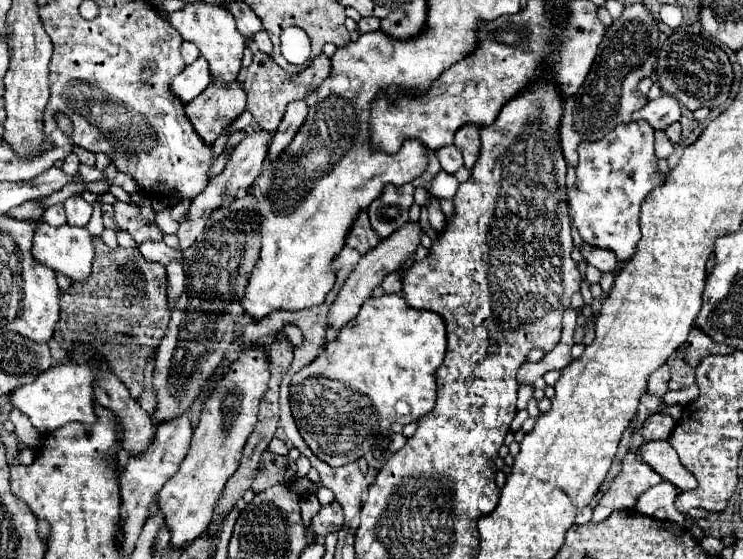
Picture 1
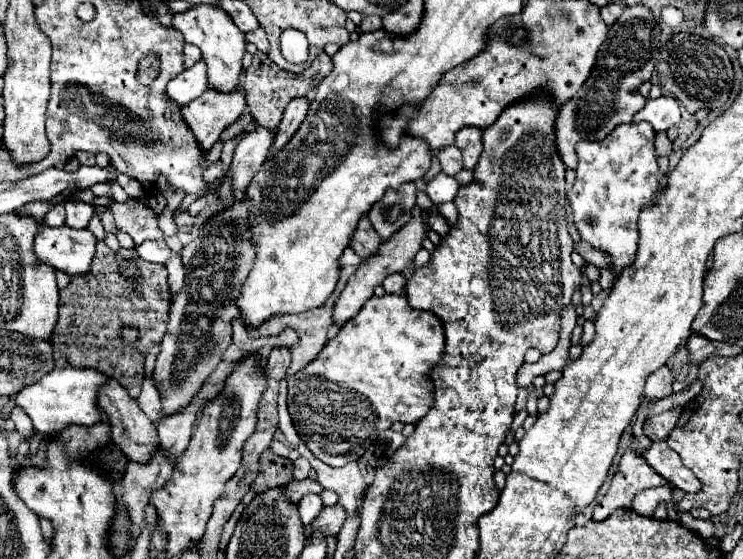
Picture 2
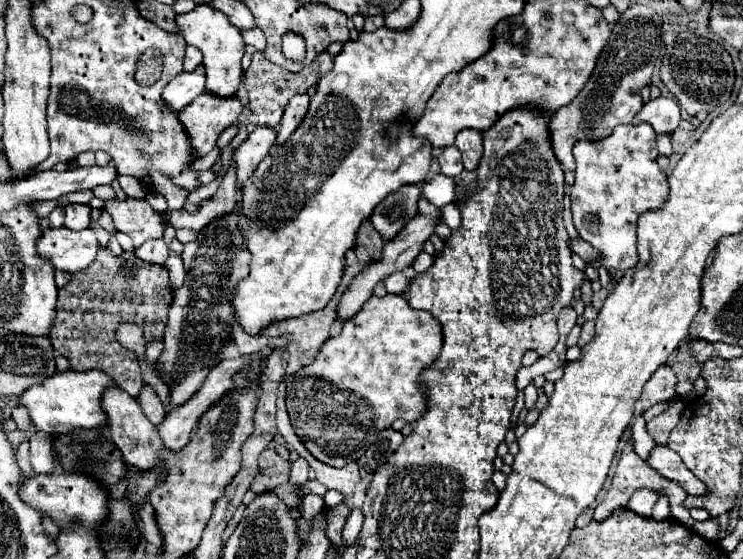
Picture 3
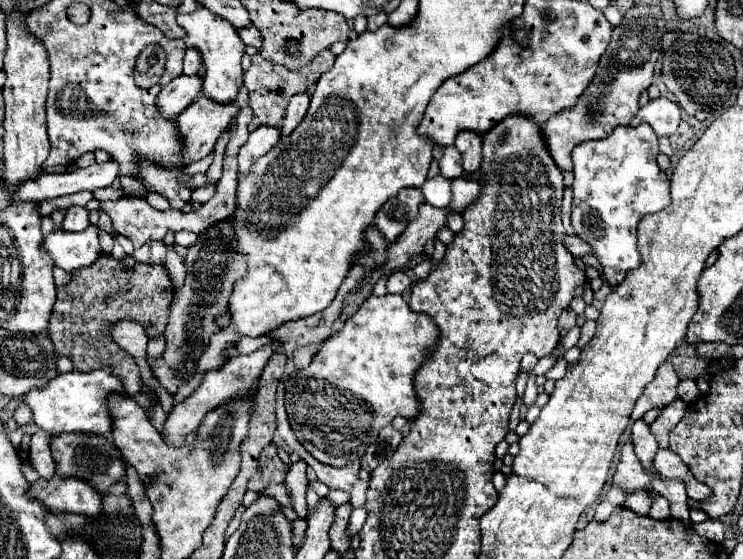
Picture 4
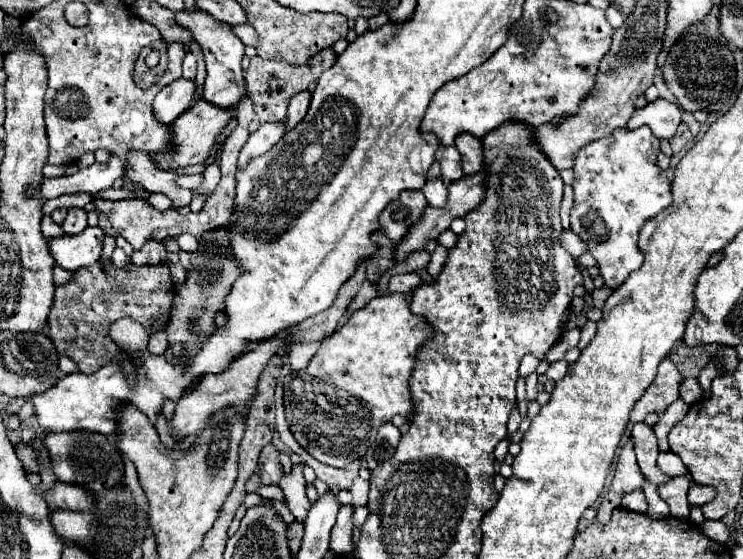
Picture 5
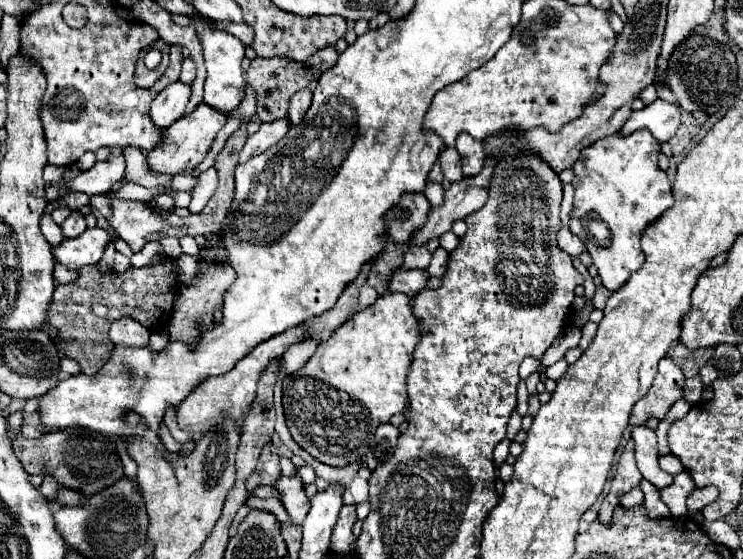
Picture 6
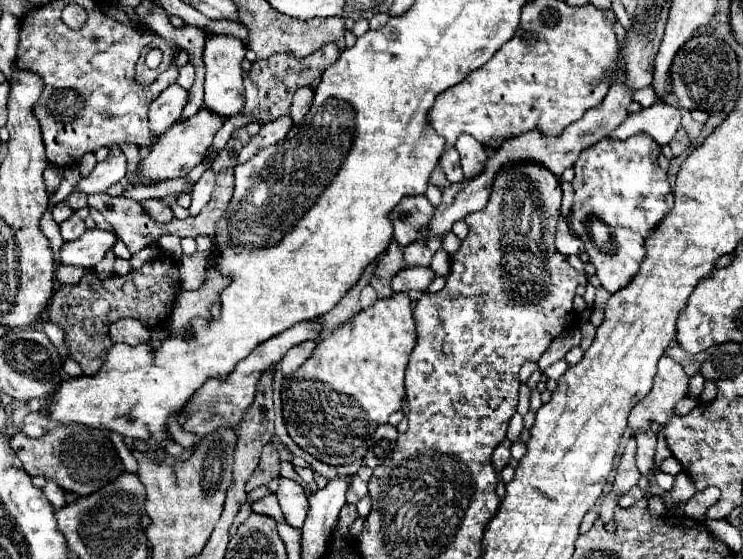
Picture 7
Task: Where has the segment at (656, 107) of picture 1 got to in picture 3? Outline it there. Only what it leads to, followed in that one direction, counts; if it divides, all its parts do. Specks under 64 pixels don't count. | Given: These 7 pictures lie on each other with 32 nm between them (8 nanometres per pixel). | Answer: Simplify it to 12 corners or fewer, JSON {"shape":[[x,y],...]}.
{"shape":[[660,96],[644,104],[634,122],[670,134],[680,122],[680,104]]}

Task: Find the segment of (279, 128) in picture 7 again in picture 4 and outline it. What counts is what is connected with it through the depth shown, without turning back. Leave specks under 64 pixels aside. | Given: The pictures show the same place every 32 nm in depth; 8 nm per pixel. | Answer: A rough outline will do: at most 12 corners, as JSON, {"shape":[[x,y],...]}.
{"shape":[[260,126],[238,152],[238,174],[246,176],[278,142],[280,130]]}

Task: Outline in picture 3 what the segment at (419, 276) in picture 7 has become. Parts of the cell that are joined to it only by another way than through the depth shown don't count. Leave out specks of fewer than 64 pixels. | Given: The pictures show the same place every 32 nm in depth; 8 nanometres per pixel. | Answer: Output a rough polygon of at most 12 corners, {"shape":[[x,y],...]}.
{"shape":[[394,272],[384,280],[390,294],[404,294],[408,278]]}

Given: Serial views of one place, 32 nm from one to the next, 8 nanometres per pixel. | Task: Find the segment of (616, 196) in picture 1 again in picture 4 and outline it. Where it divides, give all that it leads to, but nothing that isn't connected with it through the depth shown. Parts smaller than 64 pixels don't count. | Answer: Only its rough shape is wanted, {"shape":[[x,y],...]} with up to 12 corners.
{"shape":[[648,124],[578,144],[572,226],[616,286],[670,204]]}

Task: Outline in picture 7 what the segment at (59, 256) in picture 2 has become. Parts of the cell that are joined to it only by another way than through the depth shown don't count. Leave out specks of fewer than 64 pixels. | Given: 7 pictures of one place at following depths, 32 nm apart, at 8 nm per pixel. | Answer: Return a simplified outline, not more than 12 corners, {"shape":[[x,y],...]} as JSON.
{"shape":[[86,230],[64,242],[58,256],[68,266],[96,266],[116,234]]}

